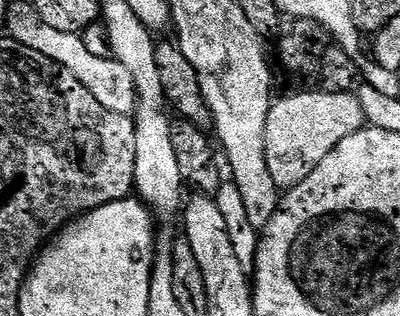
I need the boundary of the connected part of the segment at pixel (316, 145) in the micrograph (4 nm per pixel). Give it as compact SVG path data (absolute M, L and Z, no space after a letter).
M313 90L296 92L281 100L279 97L269 110L265 134L266 163L278 188L287 190L310 178L310 174L318 170L322 158L326 158L342 138L350 138L350 134L365 124L360 97L350 92L330 94Z

